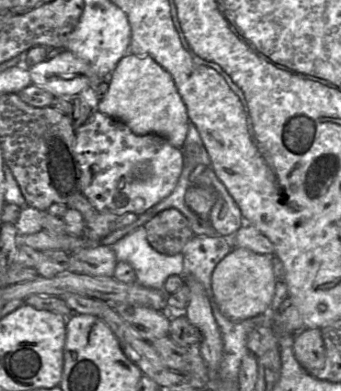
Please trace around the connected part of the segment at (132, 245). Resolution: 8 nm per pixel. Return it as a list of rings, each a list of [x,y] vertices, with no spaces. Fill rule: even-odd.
[[[144,225],[110,246],[118,262],[132,266],[136,282],[147,288],[163,289],[166,279],[182,275],[182,252],[165,255],[154,250],[147,241]]]

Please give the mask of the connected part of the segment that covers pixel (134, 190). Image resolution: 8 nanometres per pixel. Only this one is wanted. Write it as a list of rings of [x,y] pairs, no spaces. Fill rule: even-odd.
[[[96,111],[75,133],[74,152],[79,164],[81,192],[97,212],[140,215],[166,198],[183,169],[183,151],[155,134],[134,134],[122,122]]]

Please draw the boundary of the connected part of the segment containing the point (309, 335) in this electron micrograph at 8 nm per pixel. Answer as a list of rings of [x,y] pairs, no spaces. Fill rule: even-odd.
[[[304,328],[293,339],[295,359],[305,371],[317,371],[325,363],[325,348],[318,328]]]

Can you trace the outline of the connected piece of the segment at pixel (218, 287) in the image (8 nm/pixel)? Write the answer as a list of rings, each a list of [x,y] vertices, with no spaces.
[[[234,247],[215,267],[211,283],[213,301],[229,319],[244,320],[267,314],[276,288],[272,256]]]

